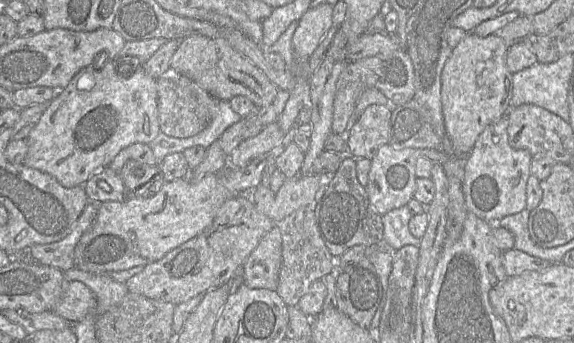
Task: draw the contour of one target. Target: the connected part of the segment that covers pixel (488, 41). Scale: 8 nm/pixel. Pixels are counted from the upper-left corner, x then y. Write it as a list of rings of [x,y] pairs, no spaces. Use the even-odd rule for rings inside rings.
[[[473,32],[452,49],[441,73],[441,104],[445,131],[454,154],[467,157],[478,136],[510,110],[512,73],[506,65],[509,45],[498,34],[479,37]]]

